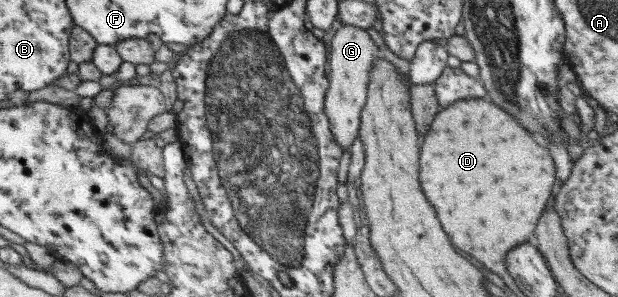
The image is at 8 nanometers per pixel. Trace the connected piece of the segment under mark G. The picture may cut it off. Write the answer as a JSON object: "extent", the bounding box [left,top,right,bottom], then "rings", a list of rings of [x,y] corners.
{"extent":[325,24,383,150],"rings":[[[343,24],[331,40],[330,89],[325,106],[332,123],[332,133],[342,145],[342,150],[351,150],[359,136],[361,118],[369,95],[370,78],[378,58],[383,58],[382,50],[364,28]]]}

